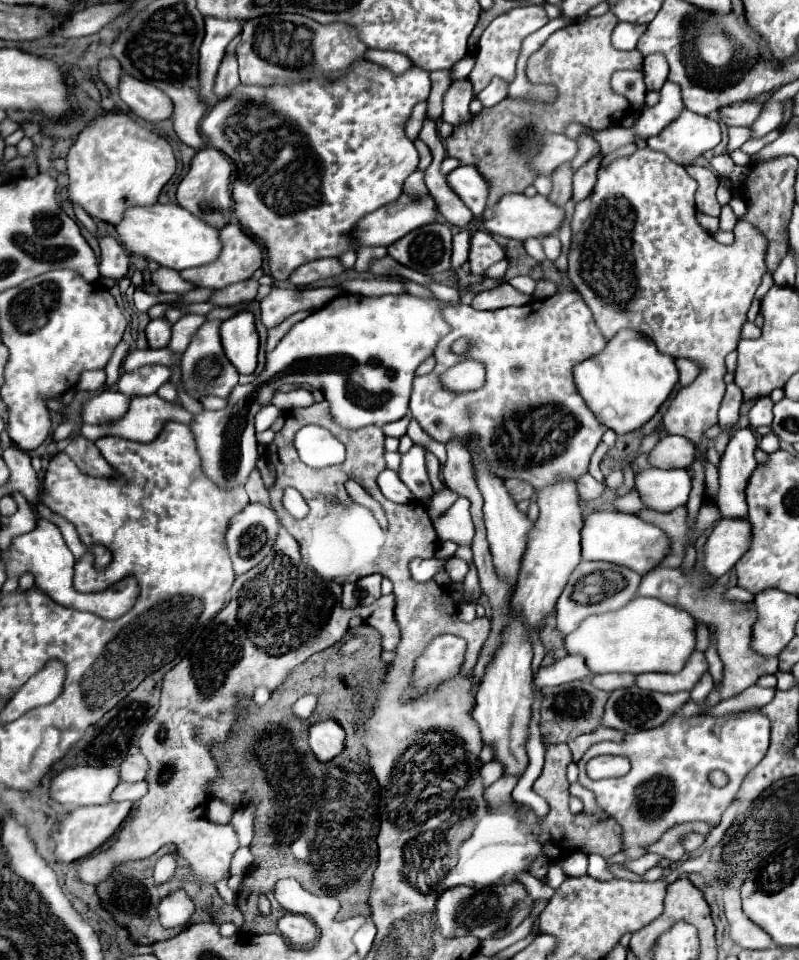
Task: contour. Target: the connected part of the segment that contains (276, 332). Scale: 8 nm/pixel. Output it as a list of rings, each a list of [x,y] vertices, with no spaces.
[[[300,311],[284,320],[280,325],[268,330],[266,352],[269,353],[274,350],[280,339],[291,329],[291,327],[298,321],[305,319],[310,315],[311,311]]]

